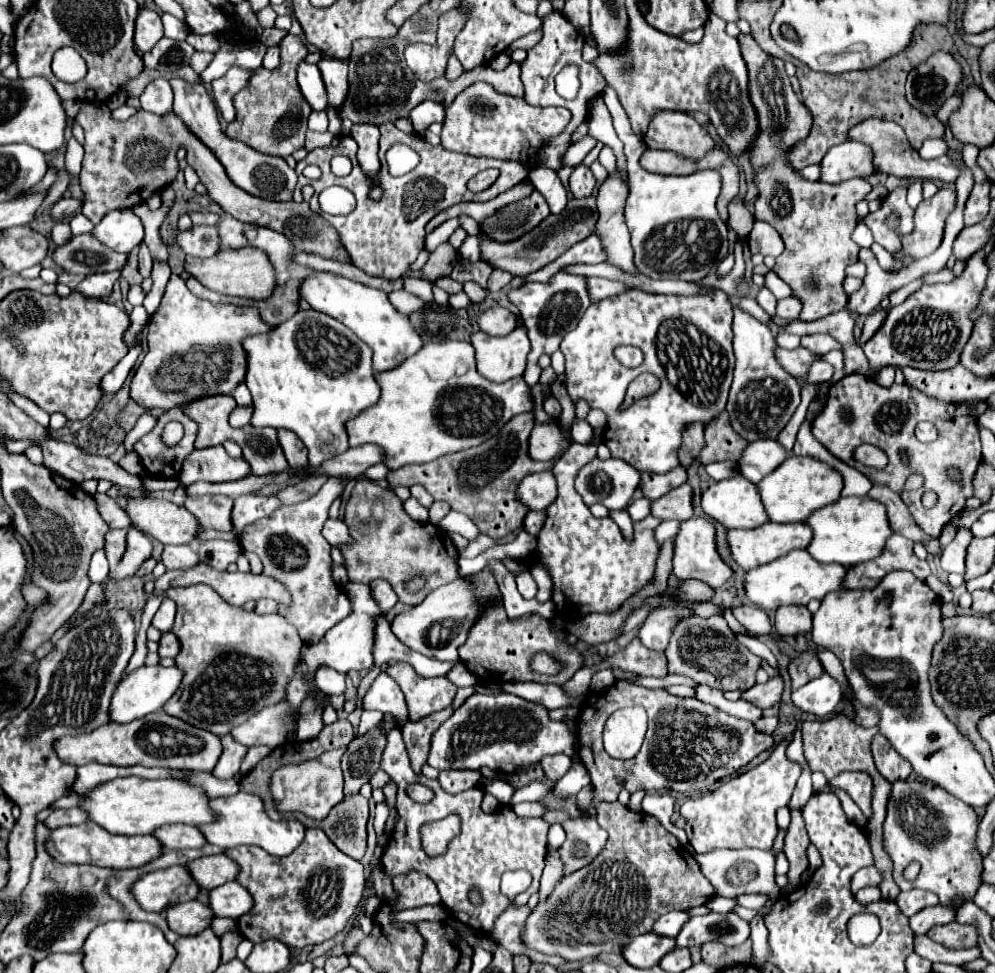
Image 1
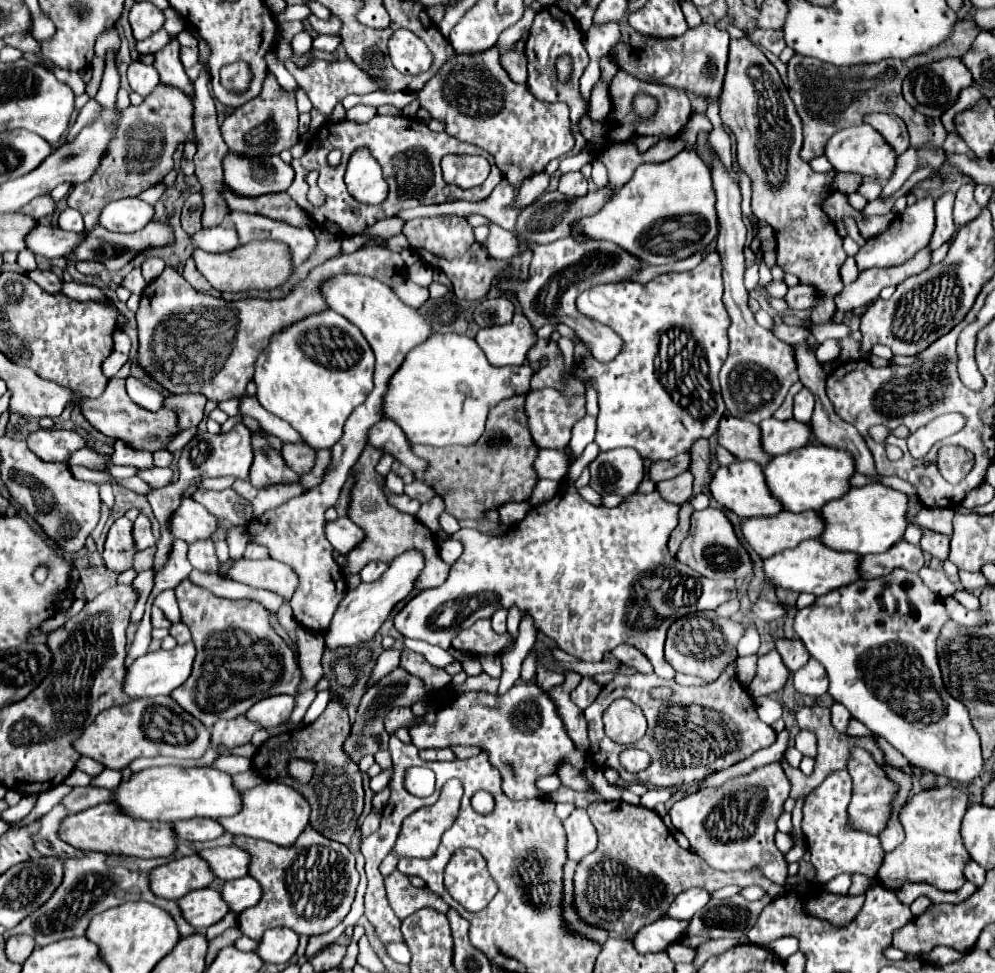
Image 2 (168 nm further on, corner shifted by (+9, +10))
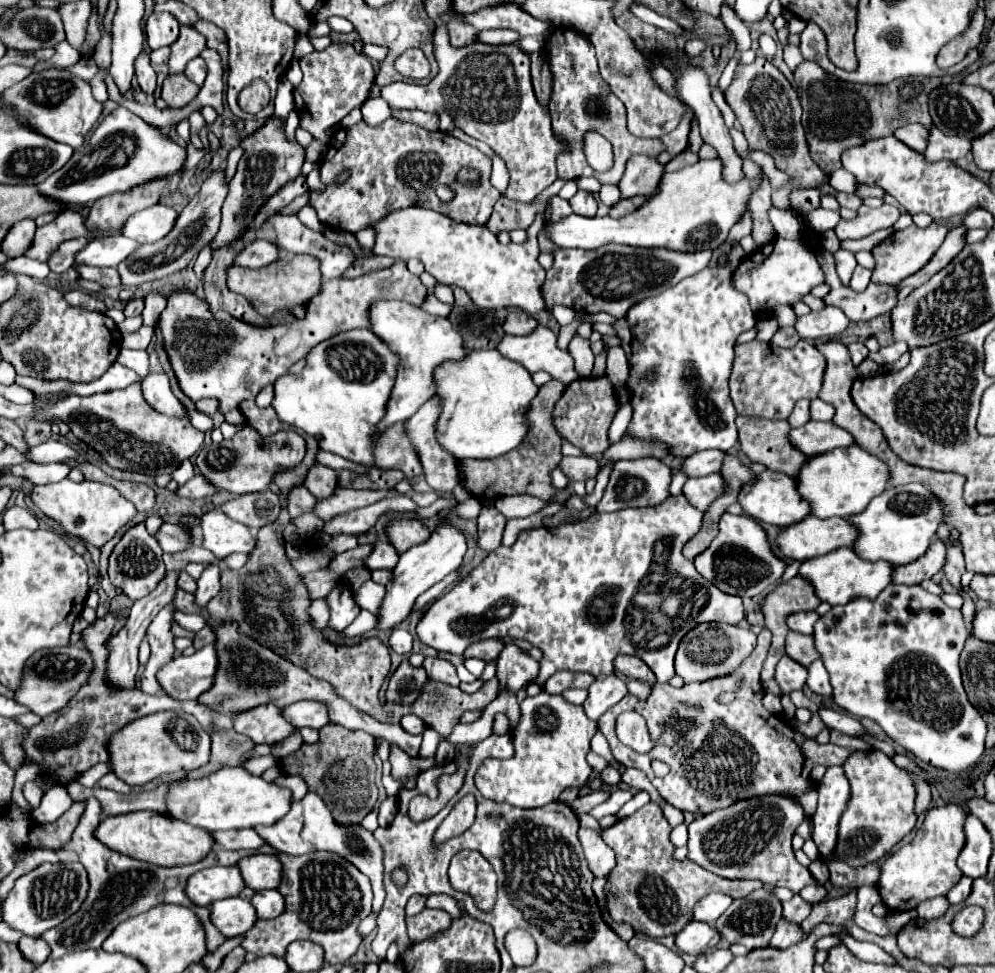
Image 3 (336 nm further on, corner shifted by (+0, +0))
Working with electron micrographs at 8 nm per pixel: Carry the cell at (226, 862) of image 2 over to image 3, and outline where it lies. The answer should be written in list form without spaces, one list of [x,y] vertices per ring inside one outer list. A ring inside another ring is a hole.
[[[257,853],[257,855],[241,859],[237,865],[243,873],[247,887],[251,887],[255,891],[279,887],[283,869],[281,869],[281,863],[275,853]]]

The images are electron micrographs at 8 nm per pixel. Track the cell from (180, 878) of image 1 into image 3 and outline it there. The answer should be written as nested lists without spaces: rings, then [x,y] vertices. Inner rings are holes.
[[[237,865],[209,867],[195,873],[187,883],[187,895],[193,903],[213,905],[219,899],[237,897],[247,885],[243,883]]]

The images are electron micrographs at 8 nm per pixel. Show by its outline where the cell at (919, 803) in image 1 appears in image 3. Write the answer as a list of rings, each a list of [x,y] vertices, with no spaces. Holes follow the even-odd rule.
[[[949,803],[945,807],[933,807],[923,825],[919,827],[915,839],[891,853],[879,875],[877,891],[881,901],[895,911],[911,911],[921,901],[927,901],[937,895],[947,895],[949,889],[961,879],[961,871],[957,867],[957,855],[965,843],[963,821],[967,811],[961,805]]]

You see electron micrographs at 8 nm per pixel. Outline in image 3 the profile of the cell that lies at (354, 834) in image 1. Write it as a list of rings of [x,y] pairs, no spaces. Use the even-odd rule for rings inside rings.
[[[327,725],[319,731],[321,739],[315,745],[303,743],[295,753],[281,759],[279,765],[289,775],[301,775],[309,791],[321,795],[333,817],[339,823],[361,823],[361,819],[375,807],[377,785],[375,785],[375,737],[365,731],[351,731],[339,725]]]

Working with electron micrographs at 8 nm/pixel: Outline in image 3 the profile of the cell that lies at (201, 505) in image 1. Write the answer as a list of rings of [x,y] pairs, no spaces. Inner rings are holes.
[[[267,489],[267,491],[259,491],[259,493],[239,495],[227,503],[223,503],[221,511],[225,515],[229,515],[231,519],[247,525],[253,533],[257,533],[263,525],[271,525],[279,517],[281,501],[279,501],[277,493]]]

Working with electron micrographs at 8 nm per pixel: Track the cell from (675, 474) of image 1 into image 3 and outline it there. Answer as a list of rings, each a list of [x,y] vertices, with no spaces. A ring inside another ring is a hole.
[[[697,451],[695,455],[685,459],[683,469],[687,471],[689,477],[703,477],[717,473],[719,467],[723,465],[723,459],[725,459],[723,451]]]

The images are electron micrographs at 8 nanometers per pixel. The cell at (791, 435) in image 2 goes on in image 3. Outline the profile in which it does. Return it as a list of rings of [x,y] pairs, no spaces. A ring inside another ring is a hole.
[[[809,421],[799,429],[791,429],[789,439],[807,457],[815,457],[835,447],[849,447],[855,443],[853,435],[833,421]]]

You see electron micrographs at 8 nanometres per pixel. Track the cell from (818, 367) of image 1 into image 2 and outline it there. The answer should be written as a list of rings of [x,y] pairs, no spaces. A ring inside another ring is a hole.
[[[830,339],[830,341],[824,341],[818,351],[816,351],[816,359],[824,365],[828,361],[834,361],[838,359],[838,353],[840,353],[840,347],[838,347],[838,341],[836,339]]]

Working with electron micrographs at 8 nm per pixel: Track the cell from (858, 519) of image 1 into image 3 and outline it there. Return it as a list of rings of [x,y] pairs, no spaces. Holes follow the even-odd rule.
[[[909,483],[907,487],[889,487],[883,495],[877,495],[863,513],[849,519],[859,529],[855,551],[867,561],[889,561],[893,565],[905,565],[919,559],[931,545],[939,523],[947,521],[945,505],[927,491],[921,483]]]

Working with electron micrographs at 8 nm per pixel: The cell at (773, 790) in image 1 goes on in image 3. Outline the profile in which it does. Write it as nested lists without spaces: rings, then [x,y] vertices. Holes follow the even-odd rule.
[[[765,795],[737,801],[727,809],[703,815],[687,825],[687,859],[725,879],[759,879],[767,885],[787,887],[799,893],[807,885],[817,885],[809,869],[797,863],[791,849],[791,837],[803,819],[801,805],[787,797]]]

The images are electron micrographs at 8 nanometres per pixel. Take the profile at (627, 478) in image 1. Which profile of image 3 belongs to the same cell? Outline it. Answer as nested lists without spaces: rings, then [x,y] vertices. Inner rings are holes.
[[[653,457],[617,461],[615,469],[611,473],[609,485],[603,493],[603,499],[599,501],[595,511],[597,513],[607,513],[607,511],[619,511],[619,509],[625,509],[625,507],[645,507],[645,505],[653,507],[653,505],[659,505],[667,497],[671,497],[671,493],[669,493],[671,477],[673,477],[671,467],[667,467],[663,461],[653,459]]]

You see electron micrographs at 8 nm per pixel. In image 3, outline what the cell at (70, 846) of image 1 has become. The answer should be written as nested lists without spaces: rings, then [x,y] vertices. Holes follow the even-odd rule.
[[[137,811],[137,813],[105,817],[97,827],[95,835],[101,843],[105,843],[107,847],[123,855],[129,855],[133,859],[147,861],[153,865],[161,865],[161,867],[197,863],[199,859],[205,859],[215,845],[209,831],[203,831],[201,827],[191,827],[189,823],[171,819],[169,815],[155,813],[155,811]]]

